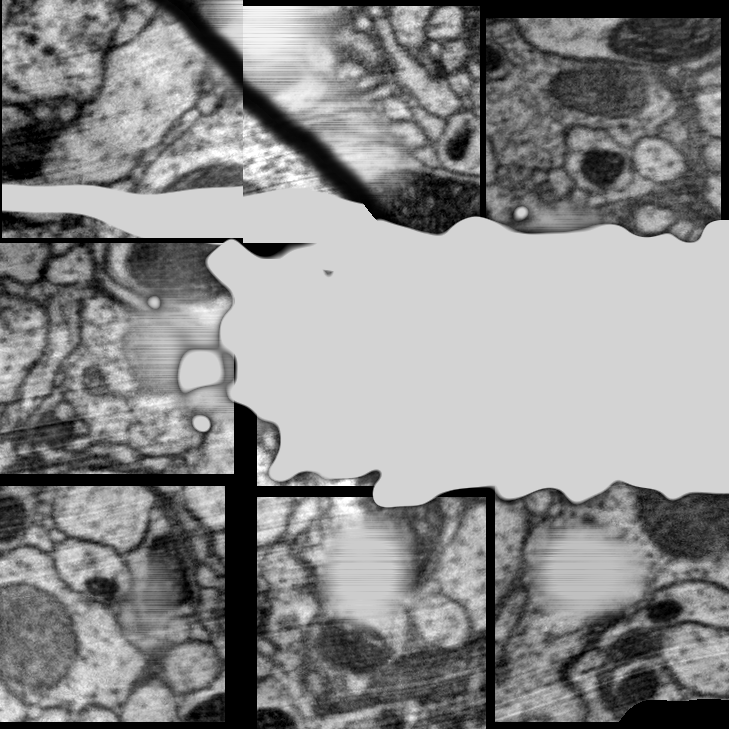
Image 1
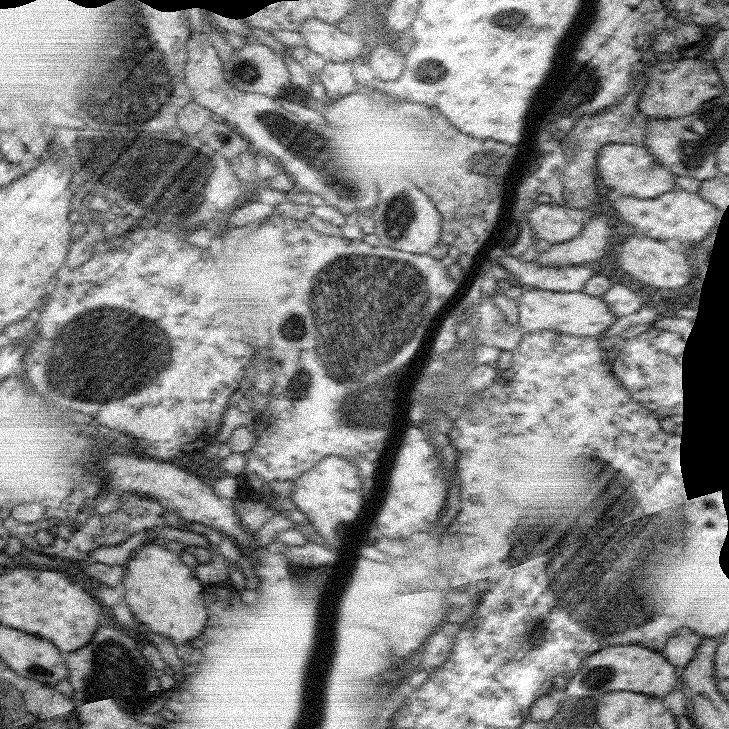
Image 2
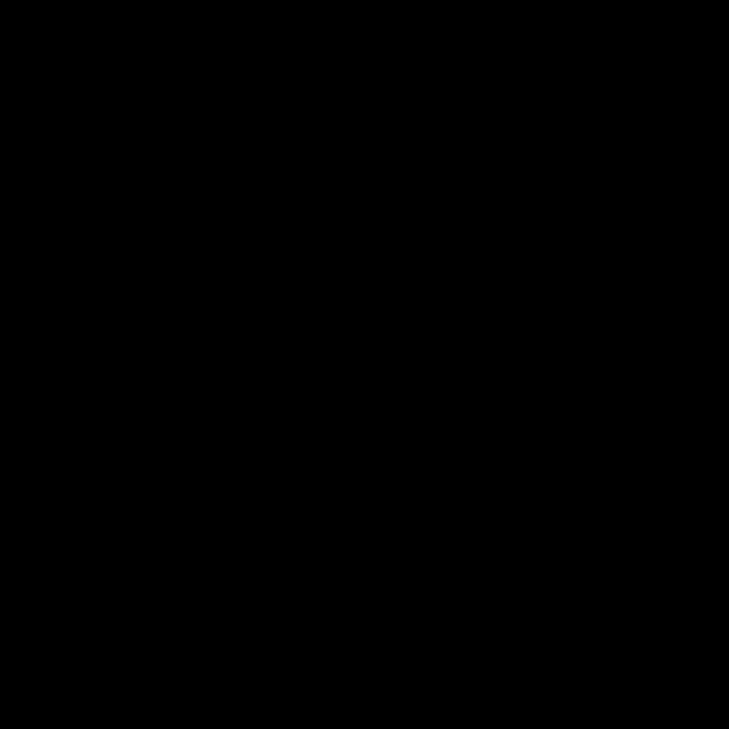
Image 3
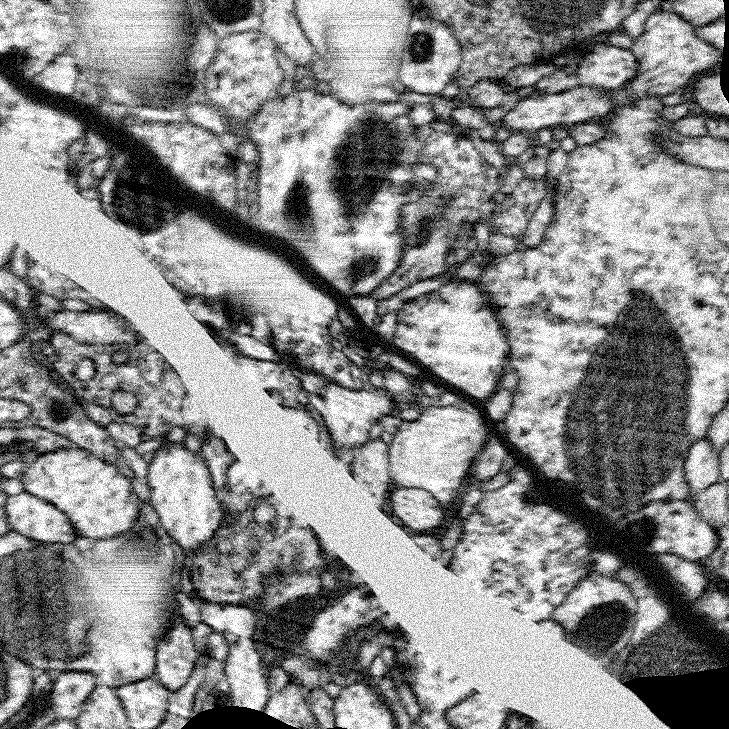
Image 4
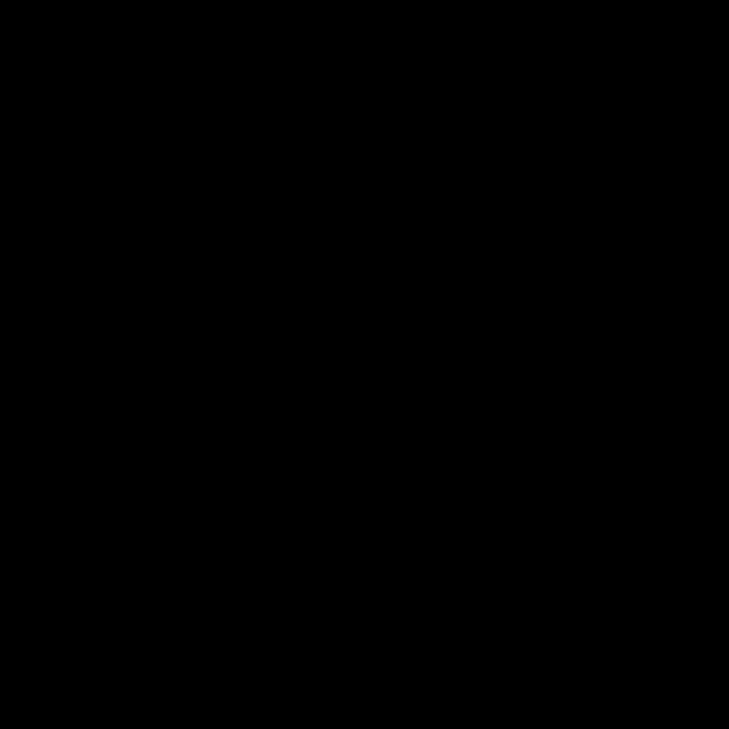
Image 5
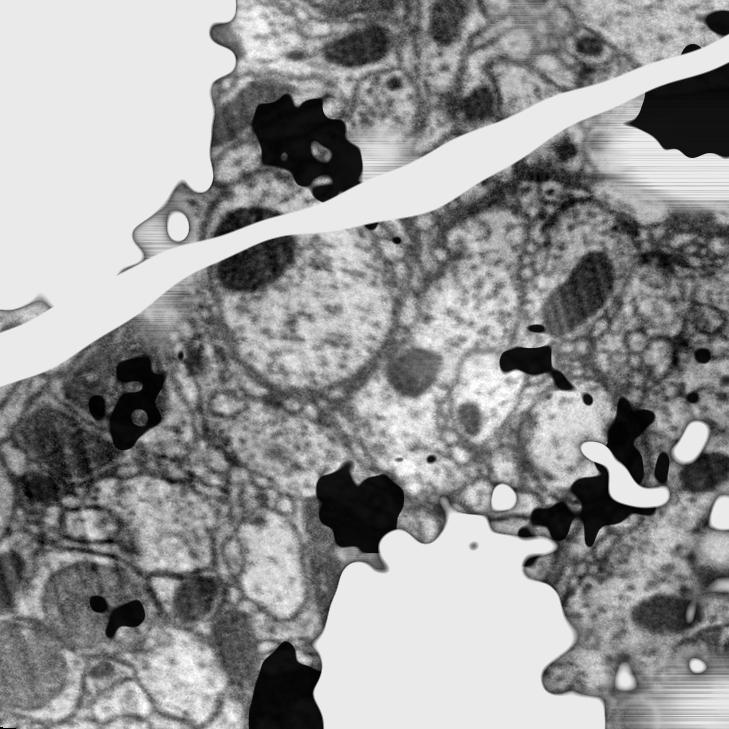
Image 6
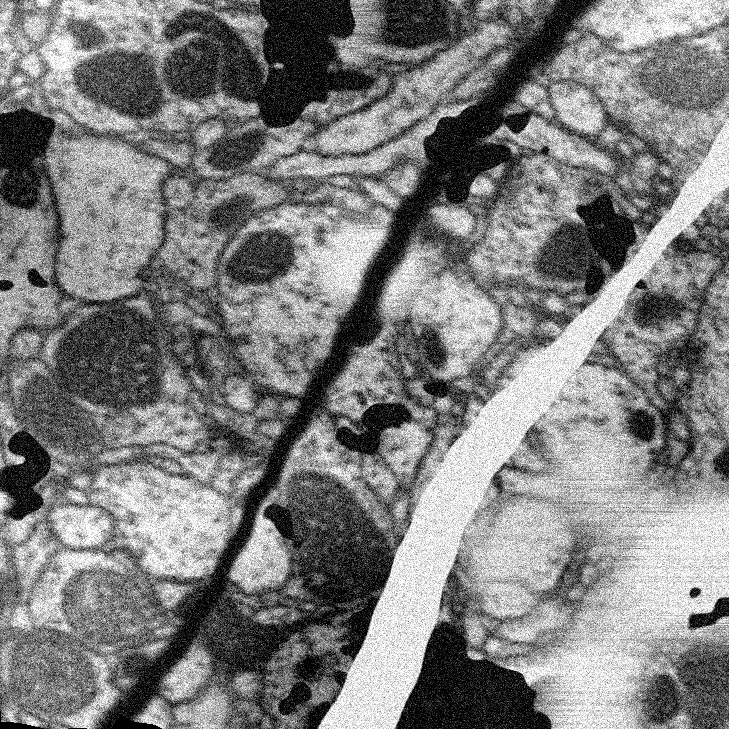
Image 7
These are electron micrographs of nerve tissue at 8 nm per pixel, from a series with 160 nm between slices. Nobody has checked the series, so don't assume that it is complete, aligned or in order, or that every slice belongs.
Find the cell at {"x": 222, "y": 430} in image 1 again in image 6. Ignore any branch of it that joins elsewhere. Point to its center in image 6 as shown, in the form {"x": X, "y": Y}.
{"x": 273, "y": 576}

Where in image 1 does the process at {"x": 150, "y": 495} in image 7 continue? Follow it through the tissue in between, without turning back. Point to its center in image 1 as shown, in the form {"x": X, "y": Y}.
{"x": 112, "y": 511}

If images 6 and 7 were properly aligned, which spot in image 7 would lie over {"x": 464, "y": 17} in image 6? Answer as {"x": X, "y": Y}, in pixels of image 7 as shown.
{"x": 478, "y": 35}

